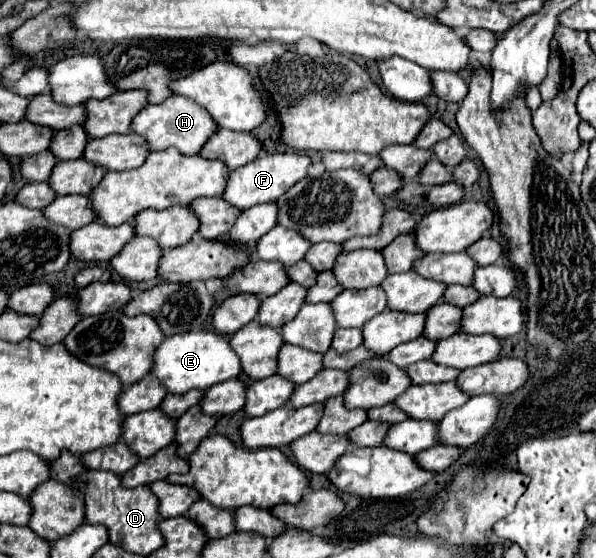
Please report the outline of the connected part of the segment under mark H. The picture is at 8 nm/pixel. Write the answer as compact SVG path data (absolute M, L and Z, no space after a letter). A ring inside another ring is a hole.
M174 96L174 98L168 98L168 102L146 106L132 120L132 132L144 136L146 142L150 144L150 150L166 150L174 146L182 154L200 154L200 150L210 140L210 136L218 132L218 126L206 108L198 106L190 98Z

